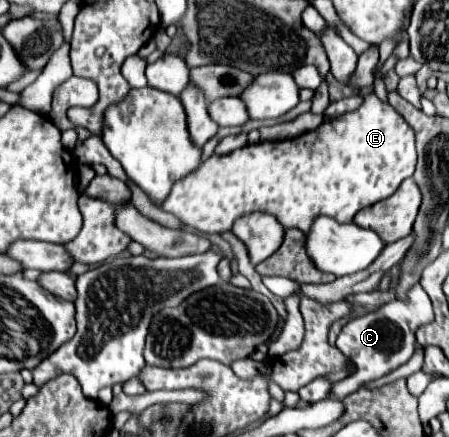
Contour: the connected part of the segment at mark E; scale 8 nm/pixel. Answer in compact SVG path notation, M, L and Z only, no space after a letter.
M363 91L363 103L359 109L345 115L323 121L317 129L283 141L263 141L245 145L227 155L211 155L193 173L173 183L171 193L161 201L159 209L173 213L183 227L199 233L225 233L233 223L247 213L271 213L279 223L289 229L297 227L305 231L313 217L329 215L339 223L353 223L353 215L377 201L391 197L403 179L415 171L415 133L405 119L385 101L377 99L373 91Z

